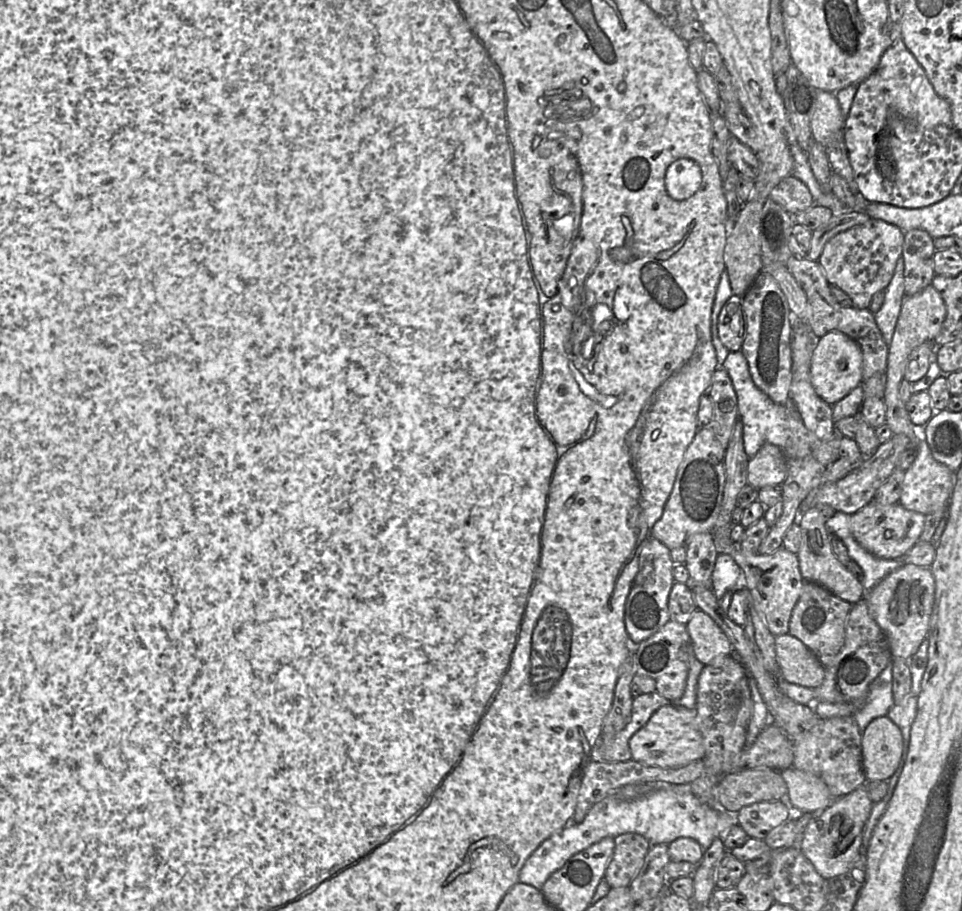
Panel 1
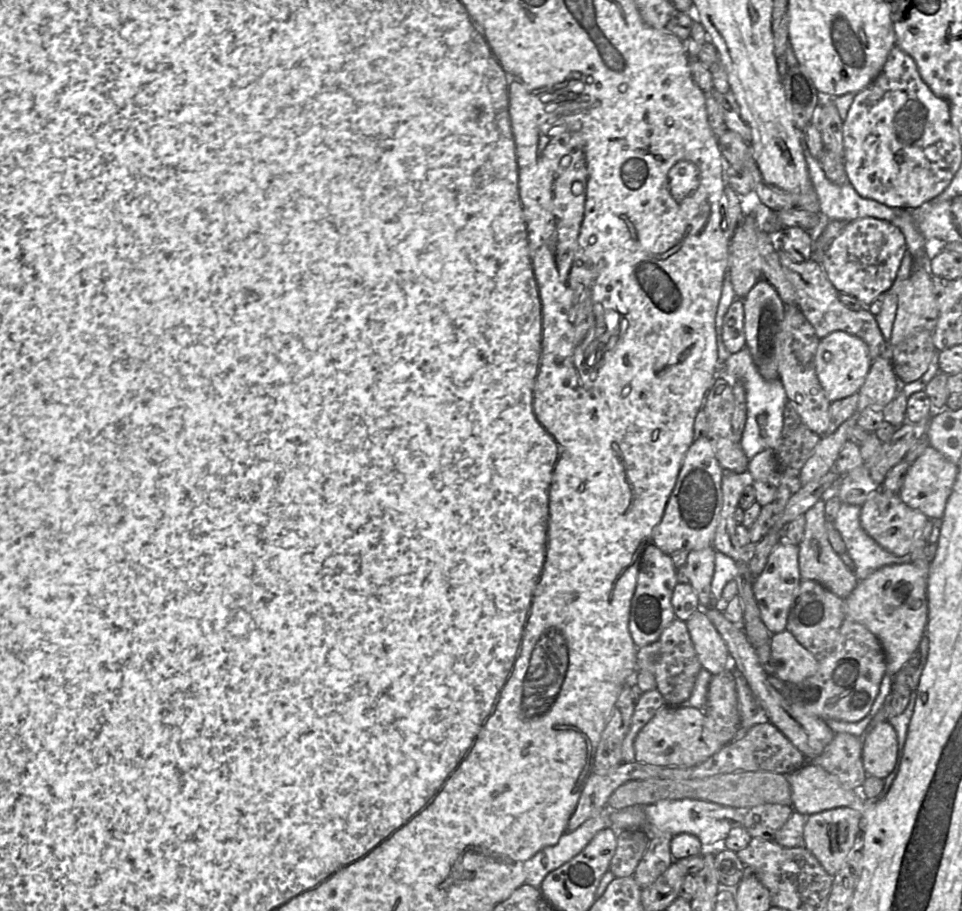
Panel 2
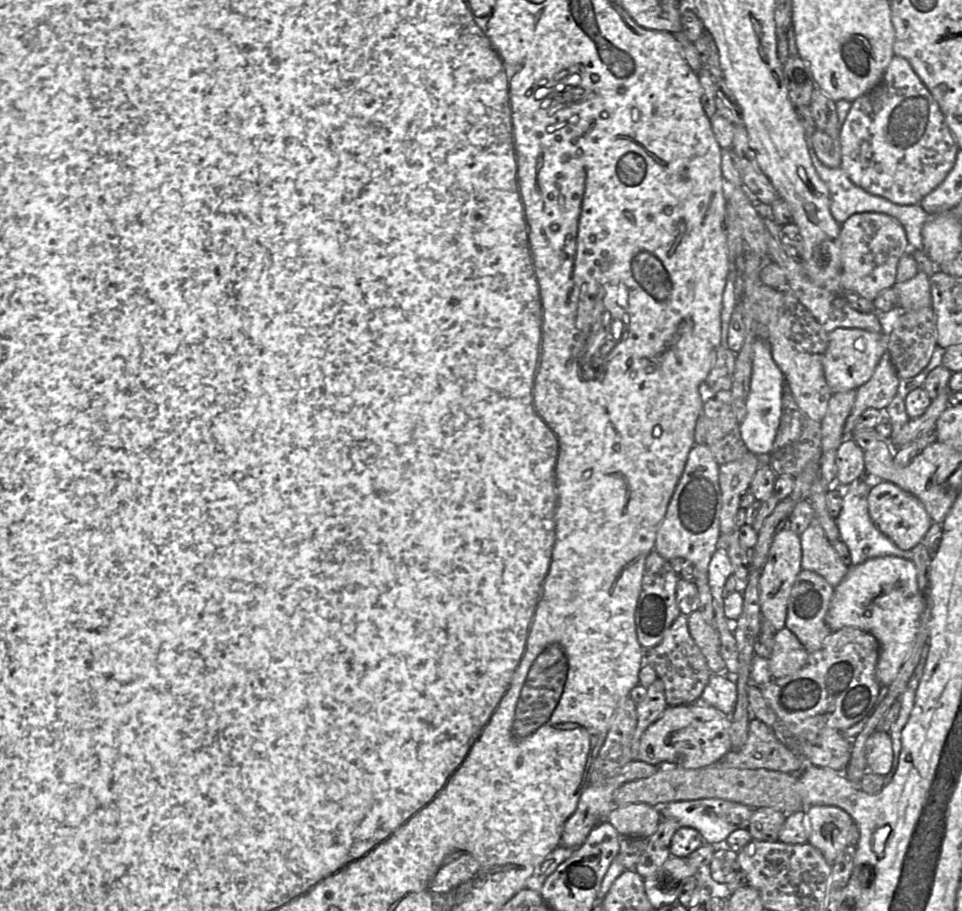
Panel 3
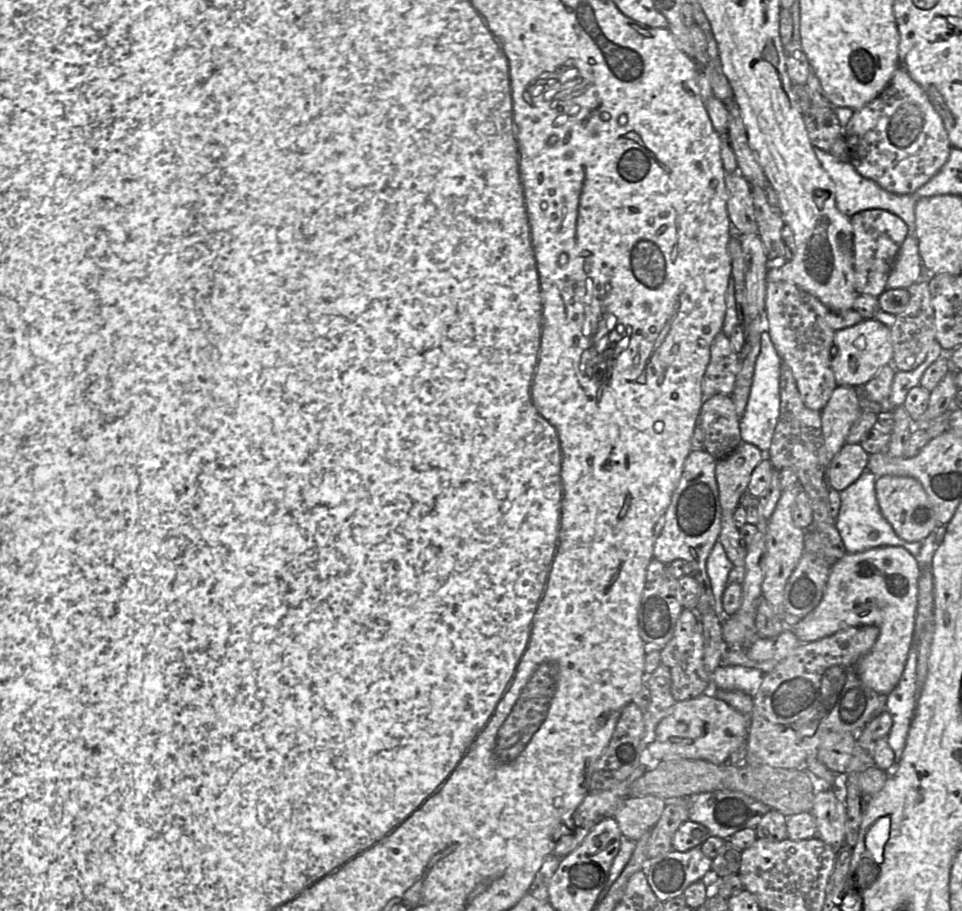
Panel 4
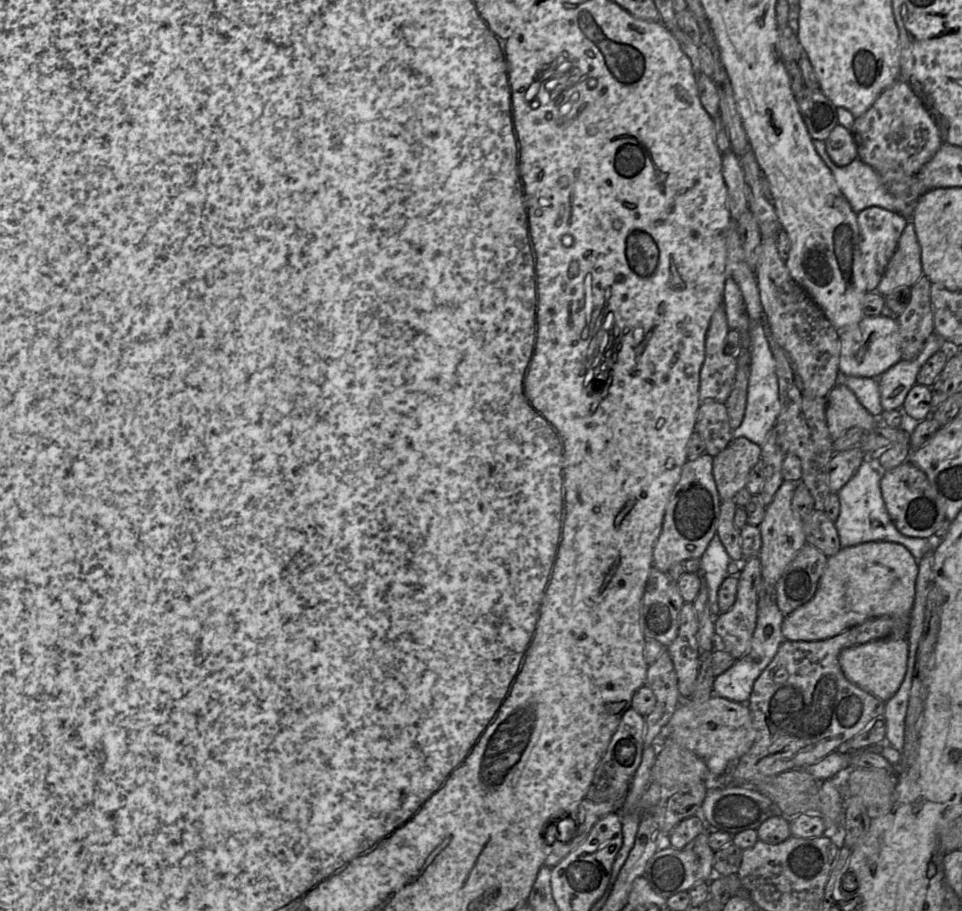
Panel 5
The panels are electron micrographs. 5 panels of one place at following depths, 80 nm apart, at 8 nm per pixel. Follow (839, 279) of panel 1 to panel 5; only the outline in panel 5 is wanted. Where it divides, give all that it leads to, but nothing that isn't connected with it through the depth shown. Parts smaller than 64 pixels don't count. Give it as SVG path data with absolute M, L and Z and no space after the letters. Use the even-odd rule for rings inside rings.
M877 206L865 208L857 213L860 254L867 292L876 291L907 222L908 219L902 215Z

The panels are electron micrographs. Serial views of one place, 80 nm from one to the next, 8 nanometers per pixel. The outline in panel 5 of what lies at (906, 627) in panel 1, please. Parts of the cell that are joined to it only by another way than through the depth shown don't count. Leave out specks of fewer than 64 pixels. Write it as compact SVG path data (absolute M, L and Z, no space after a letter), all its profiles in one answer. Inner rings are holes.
M870 541L870 542L857 544L854 546L842 547L837 554L827 558L827 563L825 565L822 576L819 580L818 587L814 597L804 605L794 610L791 614L784 616L781 625L782 636L786 640L792 640L792 641L825 640L844 632L845 630L851 628L854 625L861 624L868 619L880 617L880 616L889 616L894 619L906 619L907 623L909 624L909 617L915 599L917 576L918 576L918 560L916 560L913 557L913 555L906 547L904 547L899 543L888 542L888 541ZM905 631L886 638L845 648L839 654L839 663L845 677L884 703L898 691L907 669L908 639Z

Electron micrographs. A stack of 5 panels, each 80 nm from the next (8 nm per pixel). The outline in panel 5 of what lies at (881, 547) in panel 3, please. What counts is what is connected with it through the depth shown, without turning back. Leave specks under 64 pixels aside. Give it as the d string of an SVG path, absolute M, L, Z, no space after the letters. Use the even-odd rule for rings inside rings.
M868 456L863 461L855 475L837 492L840 502L840 512L835 527L842 547L854 546L870 541L895 542L906 547L916 560L932 553L936 548L931 538L908 537L895 527L886 509L880 480L882 471L877 466L877 456Z

